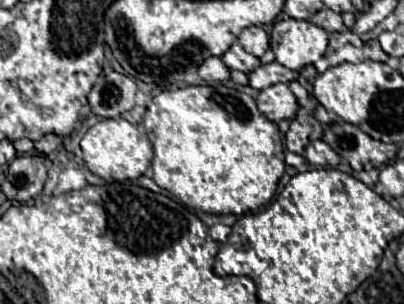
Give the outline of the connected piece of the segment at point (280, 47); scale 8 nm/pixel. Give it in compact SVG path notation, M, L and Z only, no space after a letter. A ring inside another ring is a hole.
M279 19L271 31L275 61L287 69L303 69L315 63L327 49L329 33L311 21Z

